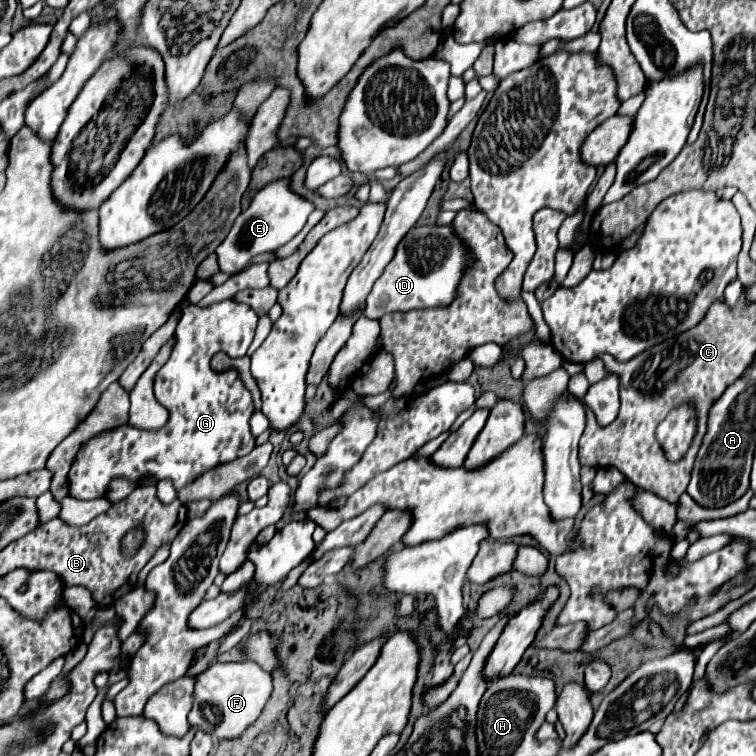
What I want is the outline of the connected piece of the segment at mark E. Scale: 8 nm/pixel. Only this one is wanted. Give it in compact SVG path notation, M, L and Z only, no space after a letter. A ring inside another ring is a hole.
M291 179L285 181L273 181L265 185L257 195L253 197L251 205L247 211L243 211L237 221L233 223L227 239L217 247L217 257L219 257L219 267L221 271L233 275L241 271L255 255L269 253L291 241L307 223L309 213L315 209L315 205L301 195L297 195L291 189Z

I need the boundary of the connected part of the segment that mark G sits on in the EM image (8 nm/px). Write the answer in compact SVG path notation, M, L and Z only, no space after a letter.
M231 299L213 303L207 307L187 305L183 309L181 321L175 331L177 343L173 347L173 353L169 361L155 375L155 397L169 411L167 423L157 431L143 431L143 429L133 429L129 425L121 425L113 431L101 433L99 437L87 441L81 447L81 453L77 455L77 461L69 471L69 487L71 487L69 495L75 499L97 499L105 495L107 485L113 477L127 477L137 483L147 473L153 473L157 479L171 479L175 489L181 489L193 483L201 473L221 463L247 455L255 447L255 437L249 431L249 419L253 415L251 395L243 387L239 375L233 369L225 373L215 373L209 367L209 361L219 351L227 353L231 359L243 357L253 341L257 319L259 319L257 313L249 305L243 305Z

